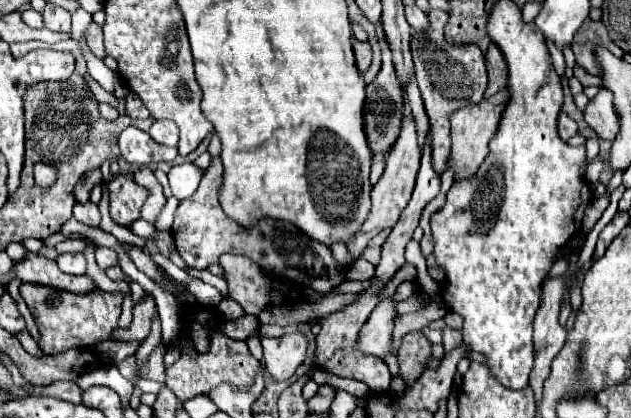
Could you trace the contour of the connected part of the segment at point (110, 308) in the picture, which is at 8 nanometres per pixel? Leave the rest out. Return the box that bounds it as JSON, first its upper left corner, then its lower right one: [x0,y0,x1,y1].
[20,283,122,355]

